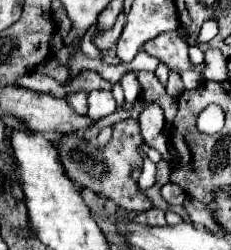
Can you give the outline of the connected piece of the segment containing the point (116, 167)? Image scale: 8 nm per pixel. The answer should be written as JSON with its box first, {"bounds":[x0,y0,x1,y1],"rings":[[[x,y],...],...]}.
{"bounds":[59,119,151,211],"rings":[[[125,119],[121,123],[115,123],[113,139],[107,143],[107,147],[97,149],[93,143],[79,139],[77,135],[67,135],[63,137],[63,143],[59,145],[59,155],[61,163],[65,167],[65,173],[75,181],[79,187],[89,187],[95,193],[103,193],[105,197],[113,199],[117,205],[129,209],[129,211],[147,211],[151,209],[149,199],[145,199],[137,183],[129,177],[129,171],[135,165],[143,163],[143,157],[137,153],[137,147],[143,143],[143,135],[139,129],[139,121],[135,119]]]}

